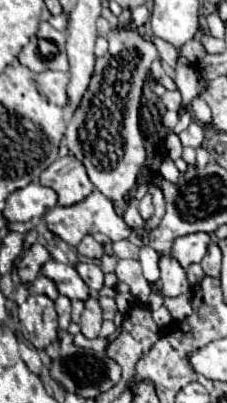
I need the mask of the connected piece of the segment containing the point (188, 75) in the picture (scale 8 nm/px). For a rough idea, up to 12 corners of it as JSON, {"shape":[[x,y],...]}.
{"shape":[[185,58],[175,68],[175,84],[183,96],[179,114],[203,90],[201,74]]}

